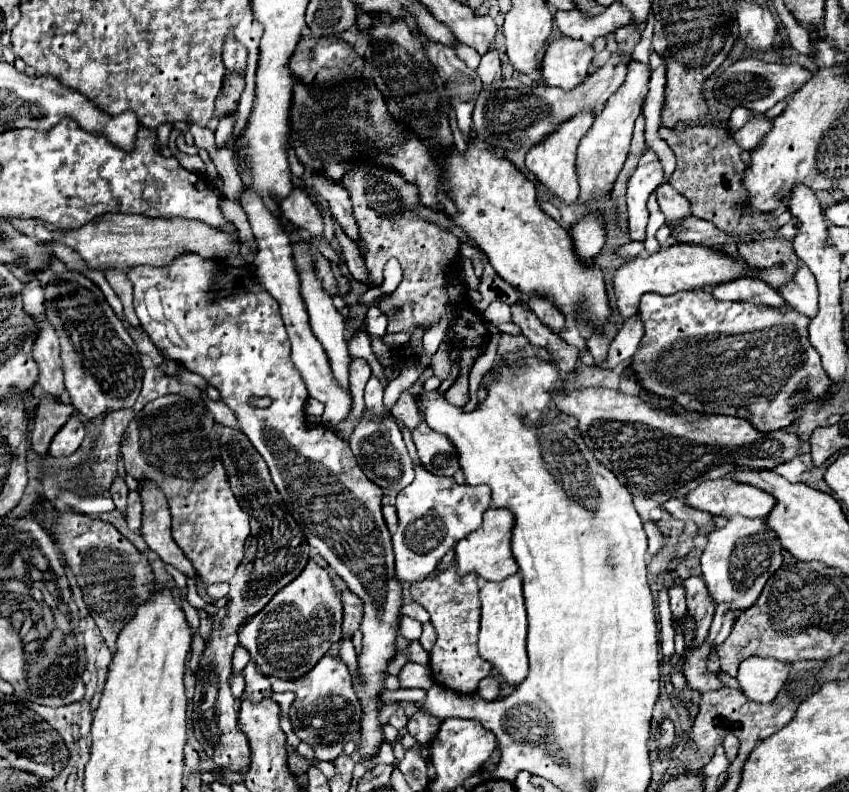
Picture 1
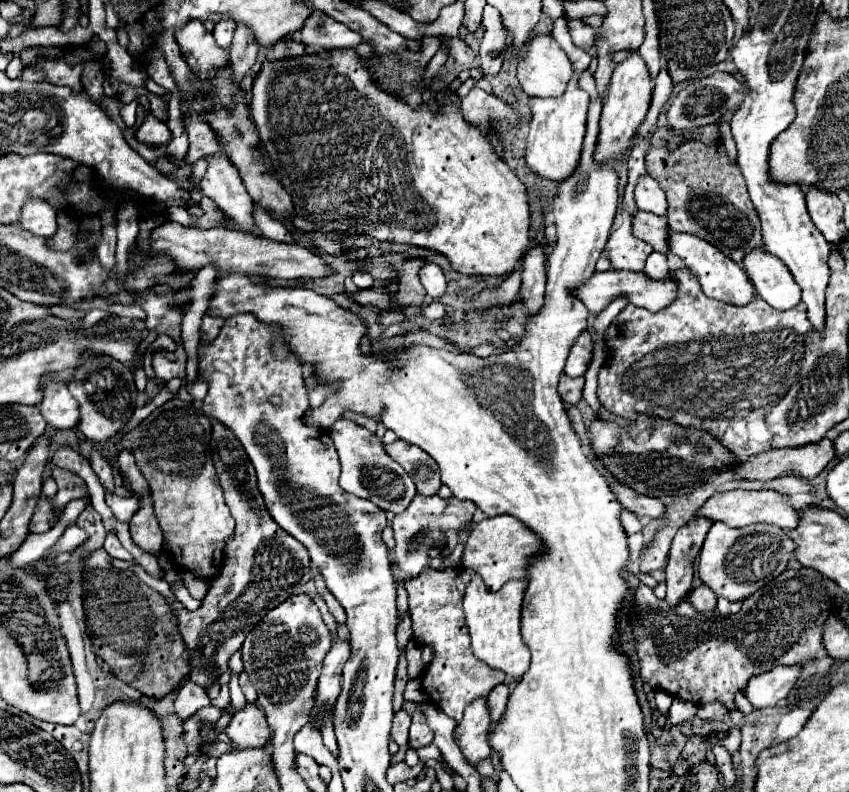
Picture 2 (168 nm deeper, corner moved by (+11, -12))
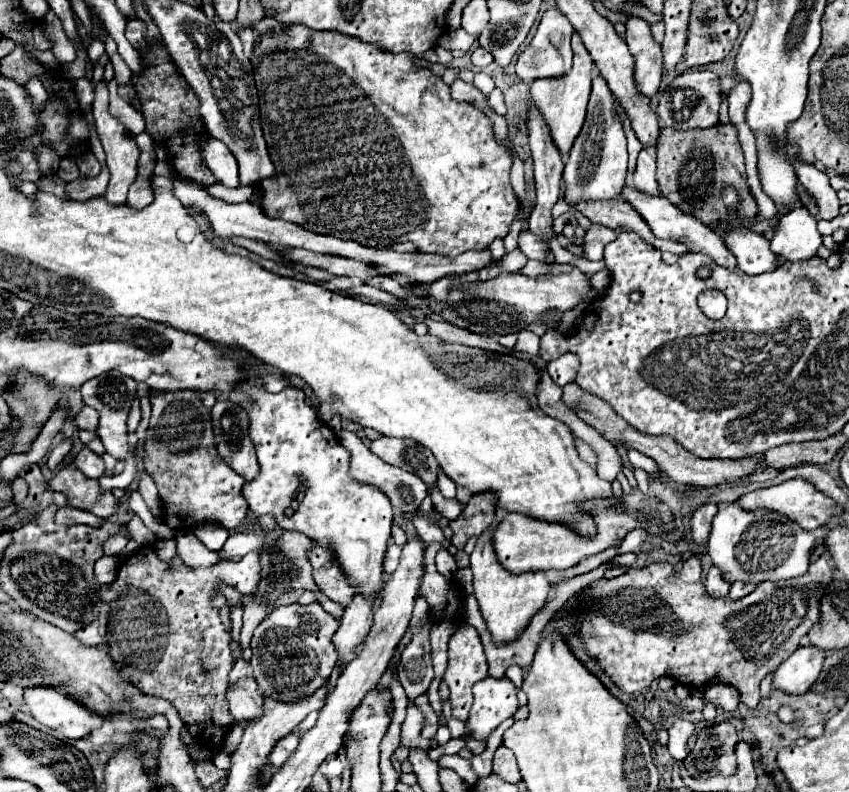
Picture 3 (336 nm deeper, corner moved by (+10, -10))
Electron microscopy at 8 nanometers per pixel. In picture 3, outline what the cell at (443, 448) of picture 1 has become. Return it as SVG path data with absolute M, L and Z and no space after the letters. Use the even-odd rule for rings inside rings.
M381 437L369 445L369 449L381 457L383 461L405 469L409 473L415 473L423 483L429 487L429 499L431 499L431 489L437 483L437 473L439 473L439 463L433 457L433 453L415 443L413 439L395 439L395 437Z

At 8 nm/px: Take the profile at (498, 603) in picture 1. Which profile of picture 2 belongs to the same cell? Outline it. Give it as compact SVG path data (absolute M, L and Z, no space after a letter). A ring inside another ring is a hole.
M474 573L472 581L466 589L466 597L464 597L466 623L470 625L474 655L480 661L484 661L486 665L500 669L512 677L524 675L530 665L530 651L526 649L526 643L520 633L522 601L524 601L526 587L528 587L526 579L516 579L516 581L506 583L498 593L492 593L486 589L484 581Z

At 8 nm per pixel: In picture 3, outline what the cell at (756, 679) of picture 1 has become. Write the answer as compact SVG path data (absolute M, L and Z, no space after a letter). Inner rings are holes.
M799 647L787 661L783 661L775 673L771 689L797 695L809 691L809 687L819 677L825 651L817 647Z

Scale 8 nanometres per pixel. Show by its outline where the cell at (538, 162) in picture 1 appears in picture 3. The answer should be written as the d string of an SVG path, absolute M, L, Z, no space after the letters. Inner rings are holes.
M575 35L573 37L573 67L567 75L559 77L559 79L537 79L531 83L531 101L535 103L537 111L541 113L541 117L545 119L545 123L551 129L551 137L553 143L557 145L559 153L563 157L567 157L567 153L571 151L583 121L585 121L585 109L587 109L587 101L589 101L589 93L591 93L591 55L585 49L585 45L581 43L581 39Z

